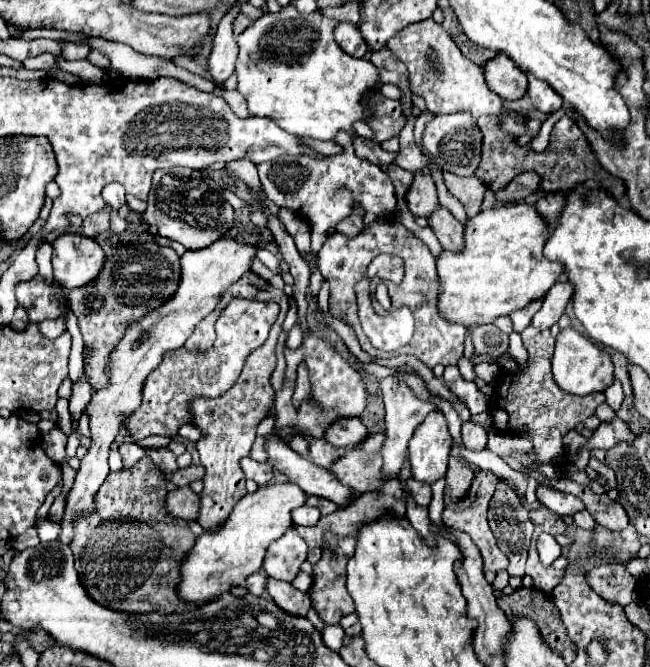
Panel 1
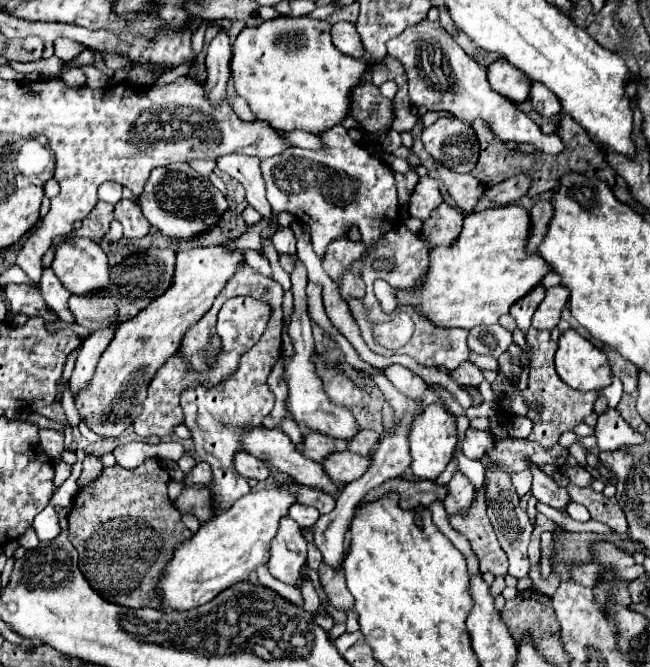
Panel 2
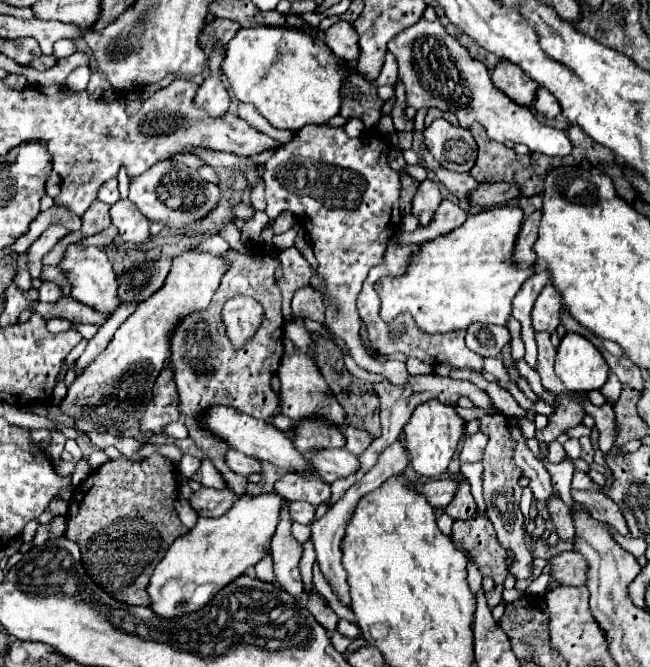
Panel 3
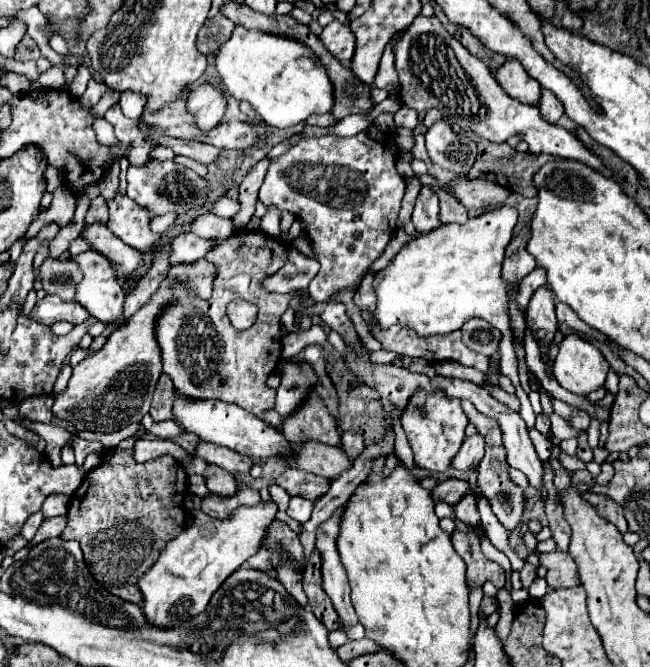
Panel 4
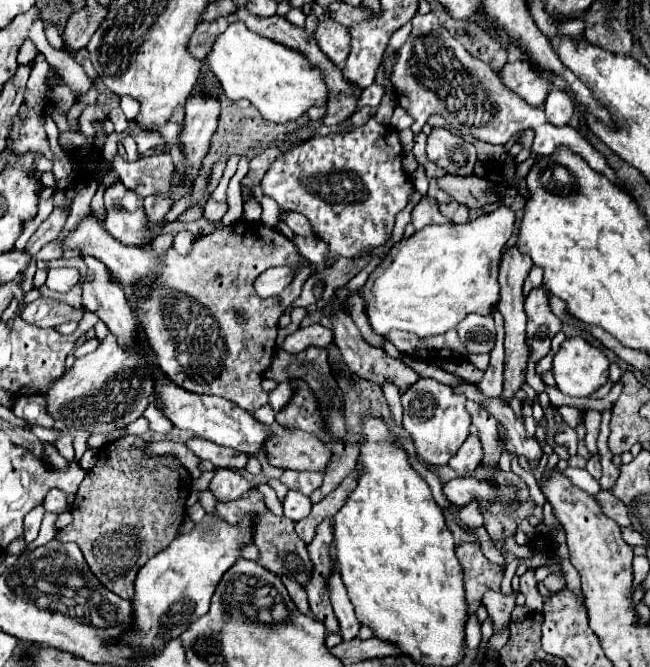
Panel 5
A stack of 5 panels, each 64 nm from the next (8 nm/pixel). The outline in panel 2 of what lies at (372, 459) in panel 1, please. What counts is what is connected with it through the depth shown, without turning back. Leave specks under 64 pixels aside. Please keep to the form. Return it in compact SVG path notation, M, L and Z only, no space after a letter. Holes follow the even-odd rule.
M344 450L344 452L332 452L330 456L326 456L326 460L322 462L322 468L332 482L336 480L336 484L348 484L360 478L366 472L368 464L370 464L370 458Z

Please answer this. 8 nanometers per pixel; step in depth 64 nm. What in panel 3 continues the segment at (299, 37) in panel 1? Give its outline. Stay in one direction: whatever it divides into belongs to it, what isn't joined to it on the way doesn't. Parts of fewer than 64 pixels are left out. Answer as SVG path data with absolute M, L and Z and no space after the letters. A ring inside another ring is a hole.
M240 28L224 46L222 74L230 90L240 102L250 102L274 126L284 130L300 130L306 124L324 124L340 110L340 86L346 78L346 64L338 60L324 40L314 42L308 34L292 28Z

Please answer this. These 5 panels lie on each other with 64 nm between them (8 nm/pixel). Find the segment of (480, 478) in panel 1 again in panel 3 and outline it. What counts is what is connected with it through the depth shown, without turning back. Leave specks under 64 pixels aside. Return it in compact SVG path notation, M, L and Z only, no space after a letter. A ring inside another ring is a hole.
M476 514L468 522L454 522L452 542L458 550L472 556L472 562L478 566L482 576L492 576L496 584L504 584L504 548L498 544L496 532L486 518Z

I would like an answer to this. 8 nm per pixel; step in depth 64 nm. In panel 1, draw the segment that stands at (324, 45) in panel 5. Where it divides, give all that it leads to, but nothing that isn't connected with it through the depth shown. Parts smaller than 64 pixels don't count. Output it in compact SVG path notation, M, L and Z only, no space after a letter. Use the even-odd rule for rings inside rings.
M340 22L334 30L334 38L336 38L338 46L354 58L362 58L368 50L368 44L364 44L364 38L360 36L360 30L356 28L356 24Z

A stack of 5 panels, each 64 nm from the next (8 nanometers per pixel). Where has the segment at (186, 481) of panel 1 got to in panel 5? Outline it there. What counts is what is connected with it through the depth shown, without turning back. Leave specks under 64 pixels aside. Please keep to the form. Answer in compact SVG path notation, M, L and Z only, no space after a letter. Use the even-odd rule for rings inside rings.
M218 468L216 476L210 482L210 490L220 502L232 502L248 494L252 488L248 480L238 472L238 470L228 470L228 468Z

